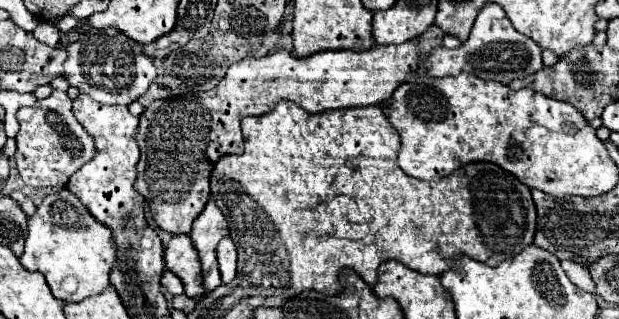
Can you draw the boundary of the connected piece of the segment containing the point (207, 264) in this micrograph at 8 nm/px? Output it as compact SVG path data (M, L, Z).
M210 199L206 203L204 211L194 219L192 233L190 233L190 237L198 249L198 255L200 255L206 291L214 291L216 287L222 285L220 269L218 269L218 261L216 261L216 247L226 235L228 235L226 217L216 207L214 199Z

